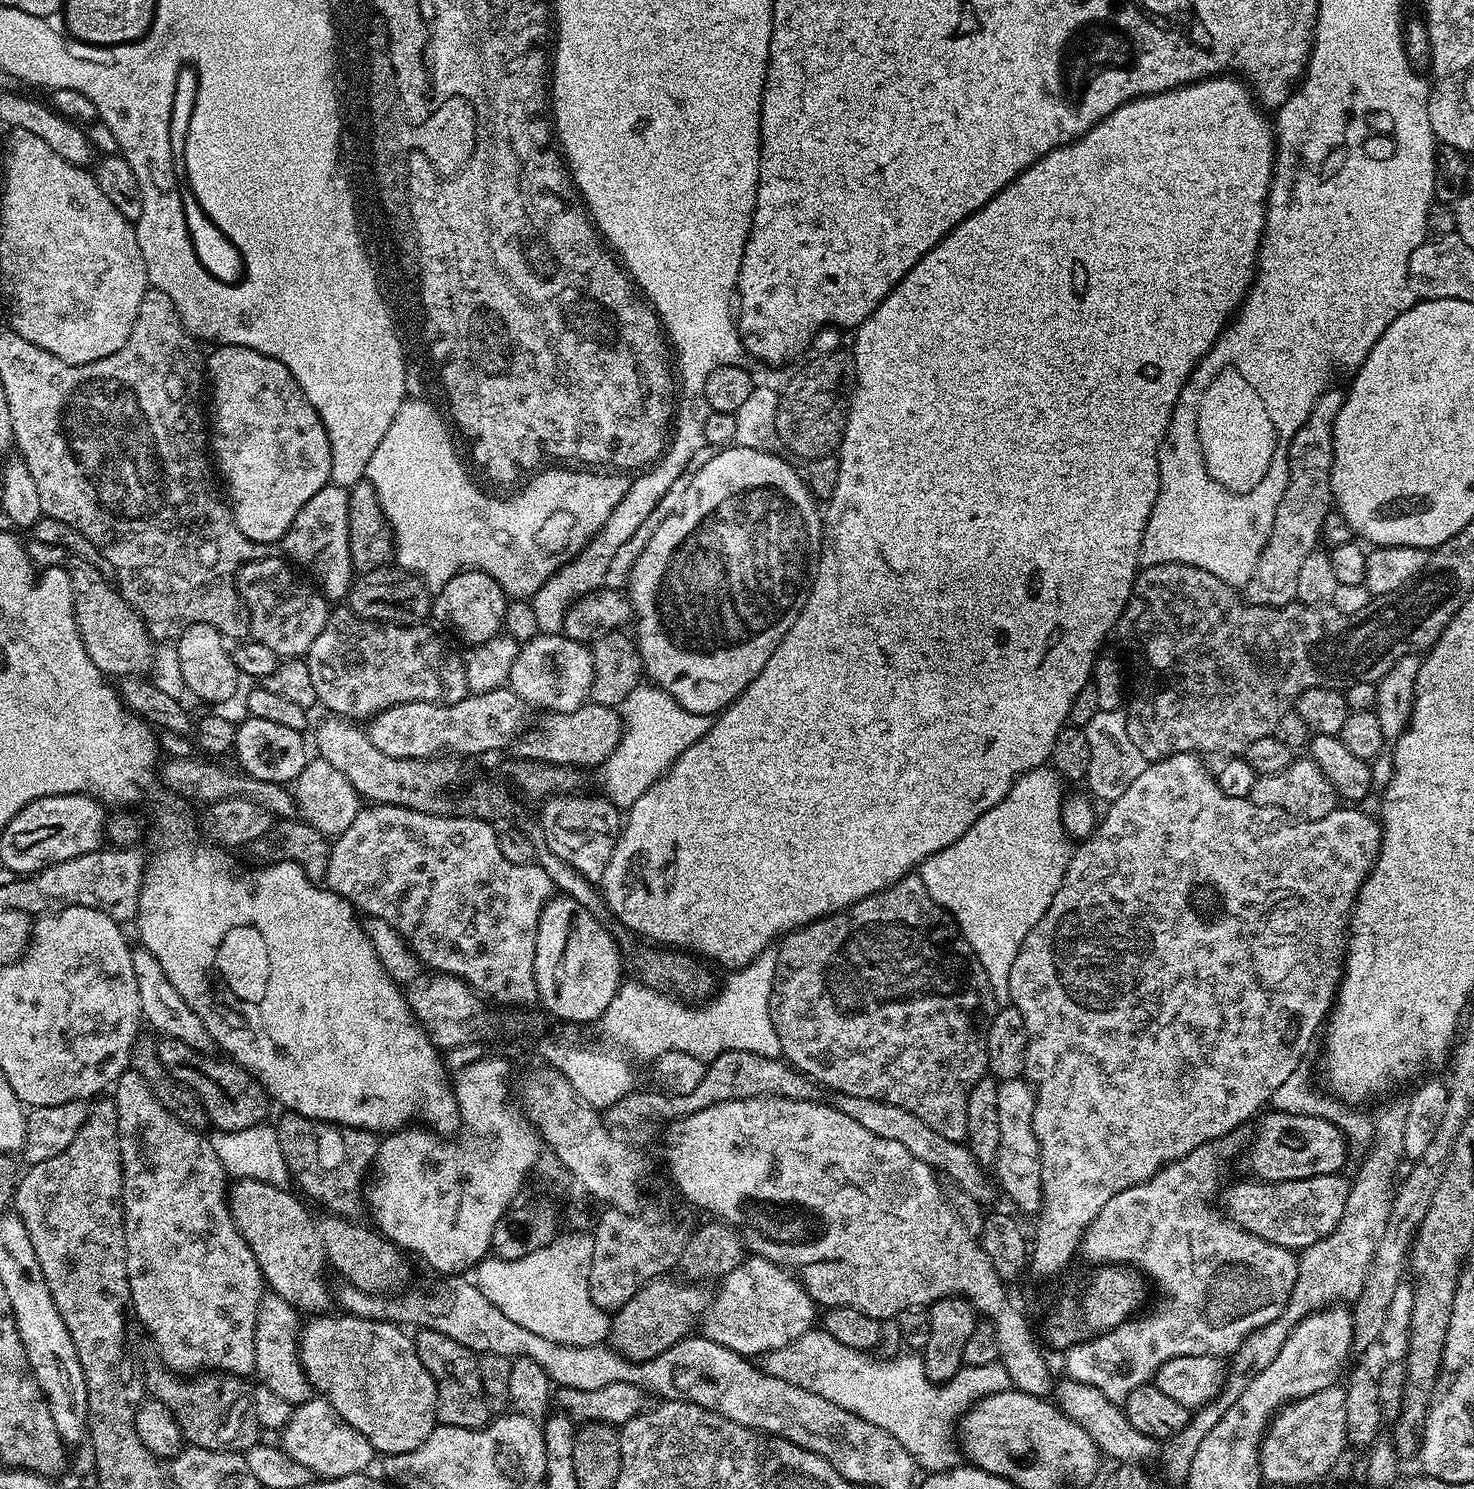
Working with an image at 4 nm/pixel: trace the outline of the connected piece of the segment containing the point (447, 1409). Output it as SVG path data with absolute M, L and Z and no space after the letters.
M429 1328L419 1329L414 1343L418 1358L422 1358L422 1366L426 1366L430 1378L434 1378L437 1421L464 1428L481 1428L488 1424L490 1401L482 1386L477 1353L462 1346L462 1342L454 1342L454 1338Z

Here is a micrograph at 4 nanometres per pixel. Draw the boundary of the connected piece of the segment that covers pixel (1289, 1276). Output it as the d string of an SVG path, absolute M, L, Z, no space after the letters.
M1241 1126L1211 1144L1198 1146L1181 1160L1175 1160L1154 1173L1152 1179L1144 1184L1122 1190L1110 1198L1110 1202L1102 1206L1098 1218L1090 1222L1080 1241L1079 1255L1084 1255L1092 1264L1100 1264L1096 1266L1127 1266L1143 1274L1160 1287L1164 1301L1157 1306L1153 1316L1137 1315L1108 1332L1088 1338L1092 1340L1073 1343L1063 1353L1067 1379L1094 1386L1106 1398L1123 1402L1130 1393L1155 1377L1162 1362L1183 1356L1231 1357L1240 1349L1242 1342L1254 1334L1254 1330L1274 1322L1282 1314L1298 1278L1297 1253L1244 1232L1217 1205L1216 1208L1212 1205L1212 1199L1215 1196L1217 1199L1222 1188L1220 1167L1224 1160L1238 1155L1240 1151L1241 1155L1249 1147L1248 1130Z

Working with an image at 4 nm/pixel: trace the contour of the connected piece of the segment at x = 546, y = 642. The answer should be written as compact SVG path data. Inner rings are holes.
M536 634L533 640L520 644L520 653L510 667L507 687L512 688L527 702L533 709L544 708L545 713L549 712L573 712L582 705L589 703L592 683L594 682L594 662L587 643L579 640L571 640L563 634Z

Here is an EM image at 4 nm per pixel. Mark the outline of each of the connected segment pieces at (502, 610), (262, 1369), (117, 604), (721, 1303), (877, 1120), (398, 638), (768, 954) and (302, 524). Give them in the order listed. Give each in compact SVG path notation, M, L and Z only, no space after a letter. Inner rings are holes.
M459 572L450 578L450 582L446 582L446 586L435 589L430 616L433 621L437 620L435 623L441 629L449 628L458 639L465 640L468 646L477 646L501 635L503 628L500 627L504 624L508 604L509 597L504 595L502 586L498 586L490 574Z
M268 1294L260 1304L254 1332L255 1379L260 1379L257 1381L263 1387L274 1390L278 1398L286 1398L293 1406L304 1404L314 1396L312 1381L302 1359L302 1320L299 1318L297 1308L286 1302L286 1298Z
M35 539L27 545L27 550L32 563L37 566L68 569L72 579L76 625L86 654L90 654L90 662L94 662L100 672L109 678L143 677L151 673L154 641L148 633L143 616L130 607L119 591L109 581L104 580L93 565L87 564L66 549L43 545Z
M749 1255L736 1269L726 1274L719 1281L718 1286L720 1289L711 1297L708 1310L701 1321L701 1335L734 1350L742 1357L760 1358L767 1352L776 1352L779 1348L785 1348L790 1342L802 1338L802 1334L806 1334L817 1323L818 1306L810 1298L810 1294L799 1279L781 1264L775 1264L761 1256Z
M837 1095L834 1107L842 1114L854 1118L858 1126L866 1126L870 1134L878 1134L878 1138L887 1138L890 1142L902 1142L914 1158L926 1162L932 1171L941 1177L949 1176L957 1185L959 1191L971 1196L973 1200L981 1205L987 1206L995 1196L998 1196L997 1185L993 1179L987 1176L985 1165L979 1164L974 1158L972 1151L968 1149L967 1143L951 1140L943 1136L936 1128L931 1128L928 1120L918 1118L918 1114L910 1114L910 1110L902 1110L902 1106L894 1106L890 1102L882 1102L874 1098L858 1098L857 1096Z
M347 606L340 607L337 612L336 609L329 611L322 634L314 638L314 646L310 646L306 657L319 703L324 703L332 711L329 713L352 722L364 722L402 702L453 704L469 695L465 661L458 653L448 649L447 642L439 636L441 633L435 627L427 628L429 625L424 622L382 624L378 620L362 619Z
M775 949L763 951L746 967L727 973L726 989L717 991L699 1006L689 1006L685 1001L650 988L643 982L621 983L602 1017L604 1032L618 1047L650 1062L670 1050L682 1051L705 1062L726 1052L750 1052L778 1058L782 1054L781 1042L769 1012L776 970Z
M331 482L324 485L302 510L298 510L298 518L286 530L282 547L283 555L293 565L305 568L311 579L318 585L329 601L343 601L352 588L354 569L350 550L350 502L349 489L340 488ZM316 580L317 581L316 581ZM320 583L320 584L319 584Z

